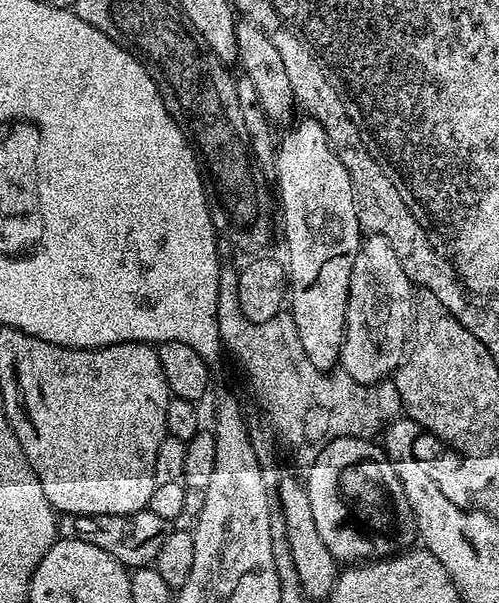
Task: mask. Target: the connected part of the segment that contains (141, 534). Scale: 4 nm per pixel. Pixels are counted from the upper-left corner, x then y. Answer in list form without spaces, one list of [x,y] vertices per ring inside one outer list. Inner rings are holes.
[[[149,511],[130,513],[127,517],[120,515],[62,515],[58,518],[59,538],[74,537],[78,541],[92,543],[92,547],[100,547],[100,551],[108,551],[127,570],[135,571],[141,565],[153,566],[156,555],[160,551],[164,539],[170,533],[171,522],[160,519],[160,515]]]

